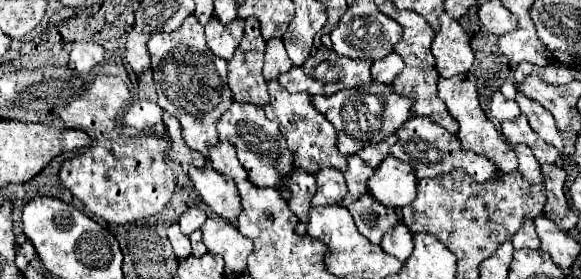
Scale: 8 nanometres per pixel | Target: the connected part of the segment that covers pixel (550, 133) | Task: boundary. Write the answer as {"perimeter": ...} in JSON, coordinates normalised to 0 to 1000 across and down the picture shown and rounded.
{"perimeter":[[[895,330],[888,337],[888,366],[892,366],[895,394],[909,416],[912,452],[926,473],[926,487],[929,487],[936,509],[957,523],[957,538],[967,545],[967,538],[971,538],[971,523],[967,523],[967,487],[964,487],[964,466],[960,466],[954,423],[950,423],[950,409],[947,409],[943,394],[936,394],[926,366],[916,366],[912,351],[902,351]]]}

